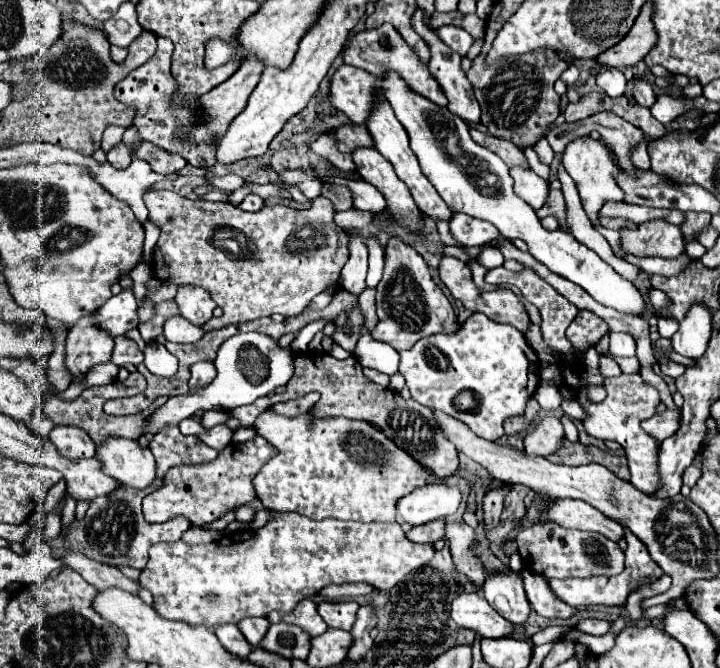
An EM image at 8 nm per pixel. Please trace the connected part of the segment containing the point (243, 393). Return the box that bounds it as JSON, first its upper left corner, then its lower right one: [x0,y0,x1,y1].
[146,333,296,433]

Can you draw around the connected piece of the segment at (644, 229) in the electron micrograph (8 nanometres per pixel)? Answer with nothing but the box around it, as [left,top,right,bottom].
[620,221,686,259]

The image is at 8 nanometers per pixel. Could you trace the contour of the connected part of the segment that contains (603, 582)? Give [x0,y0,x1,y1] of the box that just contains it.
[548,531,662,609]

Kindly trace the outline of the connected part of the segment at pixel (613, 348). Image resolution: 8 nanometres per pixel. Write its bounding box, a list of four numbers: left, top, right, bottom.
[610,333,636,357]

